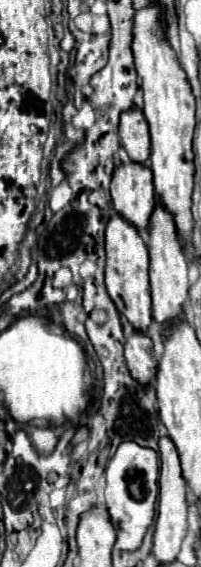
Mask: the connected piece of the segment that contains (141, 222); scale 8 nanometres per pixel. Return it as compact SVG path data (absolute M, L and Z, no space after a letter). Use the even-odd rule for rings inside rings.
M141 163L119 165L111 181L111 203L115 213L133 223L137 231L149 229L149 215L155 207L151 169Z

